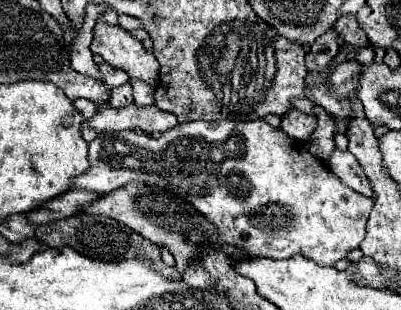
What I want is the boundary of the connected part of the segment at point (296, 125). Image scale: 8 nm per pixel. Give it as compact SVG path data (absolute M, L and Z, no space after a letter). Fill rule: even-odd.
M290 110L290 112L286 112L286 114L282 116L280 128L282 128L290 138L304 142L304 140L308 140L308 138L312 136L316 124L318 124L316 116L304 114L304 112L300 112L300 110Z

